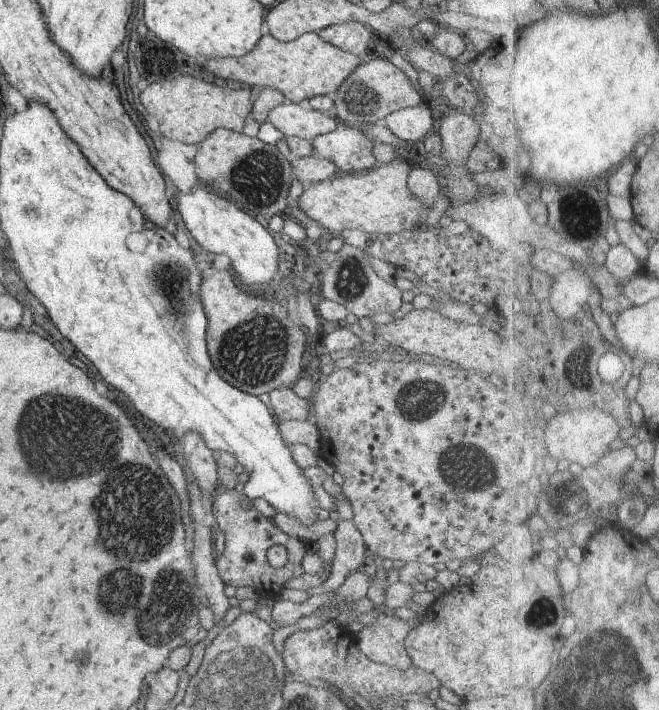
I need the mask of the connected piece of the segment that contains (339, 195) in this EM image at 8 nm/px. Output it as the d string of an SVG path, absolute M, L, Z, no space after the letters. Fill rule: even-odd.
M399 157L388 163L378 163L370 170L337 173L319 183L308 182L298 198L298 208L335 235L342 230L362 230L375 236L418 229L416 226L428 218L432 205L423 208L423 200L418 200L408 190L411 169Z

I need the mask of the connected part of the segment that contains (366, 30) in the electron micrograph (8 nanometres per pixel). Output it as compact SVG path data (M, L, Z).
M348 22L332 25L324 30L319 30L318 36L328 40L330 44L352 52L360 58L368 57L372 52L372 45L378 35L369 25L360 22Z

